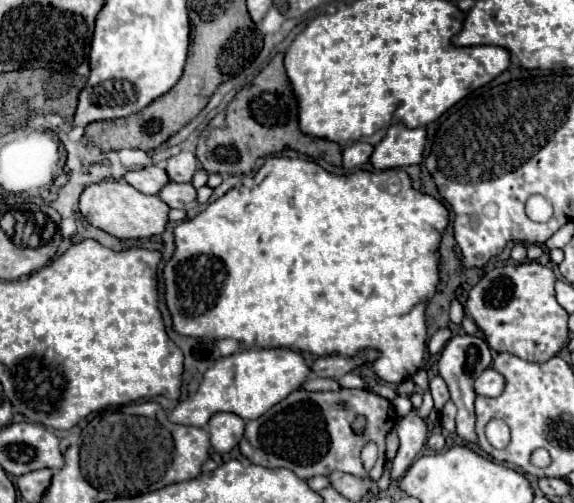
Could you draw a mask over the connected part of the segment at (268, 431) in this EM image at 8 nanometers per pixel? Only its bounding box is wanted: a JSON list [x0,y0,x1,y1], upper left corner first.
[240,388,398,482]

